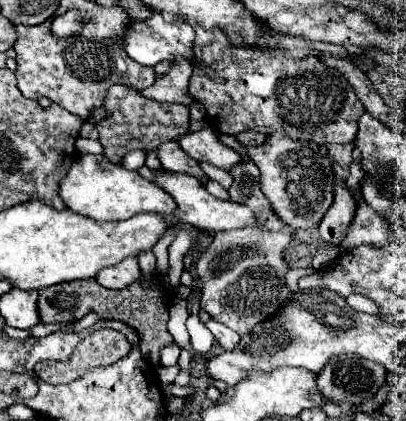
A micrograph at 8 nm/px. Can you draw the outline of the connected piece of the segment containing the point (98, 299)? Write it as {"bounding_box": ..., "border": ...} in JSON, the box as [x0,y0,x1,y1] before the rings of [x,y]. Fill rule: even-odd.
{"bounding_box":[38,272,174,366],"border":[[[158,272],[142,276],[134,284],[126,286],[126,290],[108,290],[94,282],[94,278],[88,280],[72,280],[72,282],[62,282],[54,284],[50,288],[40,290],[38,298],[38,310],[40,318],[44,324],[60,324],[60,322],[74,322],[84,318],[88,312],[94,312],[100,316],[100,320],[120,320],[128,326],[132,326],[140,334],[140,352],[144,354],[146,362],[152,366],[158,366],[160,362],[160,350],[164,346],[172,346],[174,338],[168,332],[168,308],[174,302],[174,292],[172,288],[164,286],[164,280]]]}

